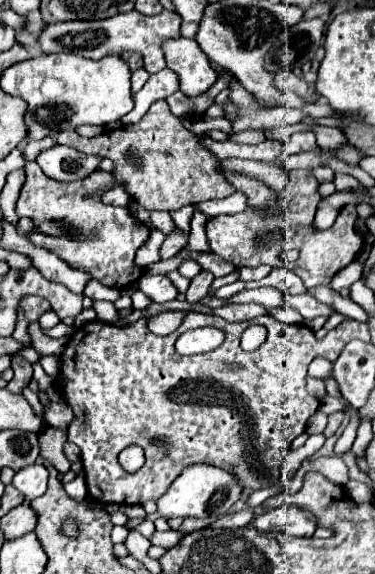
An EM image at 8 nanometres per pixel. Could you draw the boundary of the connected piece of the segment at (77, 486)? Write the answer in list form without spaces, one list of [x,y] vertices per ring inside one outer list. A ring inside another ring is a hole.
[[[74,478],[72,482],[64,484],[64,490],[66,490],[66,494],[68,494],[70,498],[74,498],[74,500],[78,500],[78,502],[84,502],[84,504],[88,504],[88,506],[92,506],[92,508],[102,508],[100,504],[98,504],[98,506],[96,506],[96,504],[90,504],[90,500],[84,498],[84,496],[86,496],[84,478]]]

